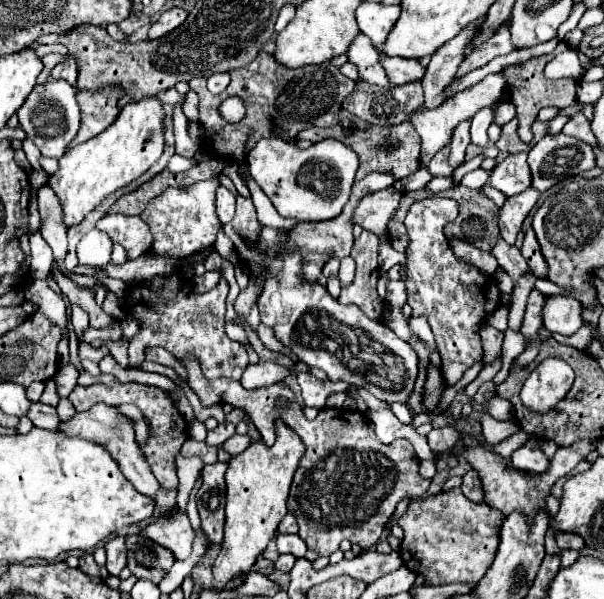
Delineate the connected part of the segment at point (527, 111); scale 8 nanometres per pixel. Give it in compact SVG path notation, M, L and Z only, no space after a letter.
M540 55L540 57L534 57L530 59L528 63L520 63L520 65L510 65L506 67L502 73L506 75L506 97L516 105L516 117L518 117L518 137L524 141L524 143L530 143L532 141L532 123L536 121L536 115L542 107L560 107L560 109L566 109L566 107L572 107L576 103L576 81L574 79L562 79L558 83L552 83L544 77L544 65L552 59L554 55Z

